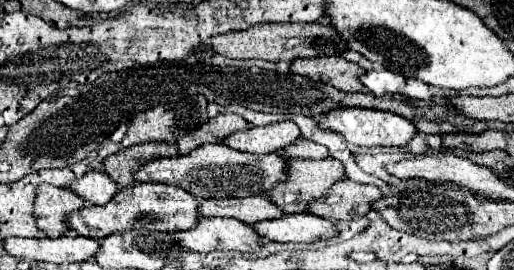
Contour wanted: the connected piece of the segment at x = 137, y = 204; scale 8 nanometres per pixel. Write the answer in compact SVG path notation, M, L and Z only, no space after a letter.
M147 182L147 184L133 184L127 188L119 188L117 194L111 198L111 202L103 206L85 204L79 208L79 212L71 212L67 216L67 228L77 232L79 236L103 240L103 236L109 236L111 232L121 230L135 230L135 228L147 228L147 230L159 230L159 232L177 232L187 230L197 224L199 212L197 212L197 200L177 186Z

